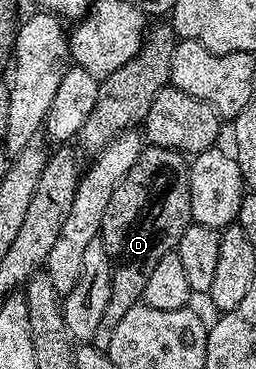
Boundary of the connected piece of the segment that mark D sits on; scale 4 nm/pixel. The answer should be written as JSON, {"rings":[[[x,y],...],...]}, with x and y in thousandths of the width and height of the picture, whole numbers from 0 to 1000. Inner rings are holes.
{"rings":[[[582,393],[578,398],[555,401],[551,417],[543,420],[543,431],[535,434],[535,444],[539,444],[539,450],[551,450],[551,453],[563,453],[563,447],[613,447],[613,461],[605,461],[598,472],[563,469],[563,463],[559,463],[563,455],[551,455],[551,453],[523,458],[512,472],[512,504],[520,501],[523,518],[535,523],[551,523],[551,520],[582,523],[582,537],[574,537],[570,545],[555,550],[551,566],[535,556],[520,556],[508,561],[504,577],[512,585],[520,585],[520,591],[512,591],[508,599],[457,599],[445,604],[441,612],[430,615],[430,621],[426,621],[426,612],[398,618],[398,623],[387,634],[395,656],[402,659],[402,669],[410,672],[410,678],[418,680],[418,691],[426,694],[426,705],[438,707],[438,713],[441,713],[441,732],[434,734],[434,810],[418,810],[418,832],[402,843],[402,864],[387,864],[387,886],[371,886],[371,908],[363,911],[355,930],[359,930],[359,935],[371,938],[371,943],[406,946],[414,951],[426,949],[426,943],[434,940],[434,908],[449,908],[449,886],[465,886],[465,864],[480,864],[480,854],[496,854],[496,843],[512,843],[512,832],[527,832],[531,827],[539,827],[539,821],[555,813],[555,808],[563,808],[566,780],[574,778],[574,753],[586,751],[590,732],[598,732],[605,726],[605,713],[621,713],[621,702],[637,702],[637,691],[652,691],[656,686],[672,686],[672,683],[680,683],[680,678],[688,678],[691,661],[699,659],[699,648],[715,637],[715,626],[723,623],[727,615],[734,615],[746,607],[750,593],[754,593],[754,585],[746,583],[746,485],[738,482],[742,439],[730,434],[727,417],[703,415],[699,409],[684,409],[680,404],[641,404],[637,398],[621,398],[617,393]]]}

